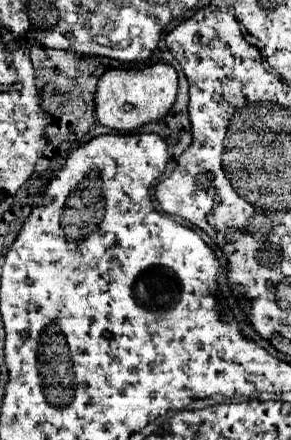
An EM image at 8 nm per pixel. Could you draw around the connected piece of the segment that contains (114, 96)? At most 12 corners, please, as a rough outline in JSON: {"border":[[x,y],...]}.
{"border":[[168,63],[108,69],[96,117],[134,131],[170,111],[178,75]]}

